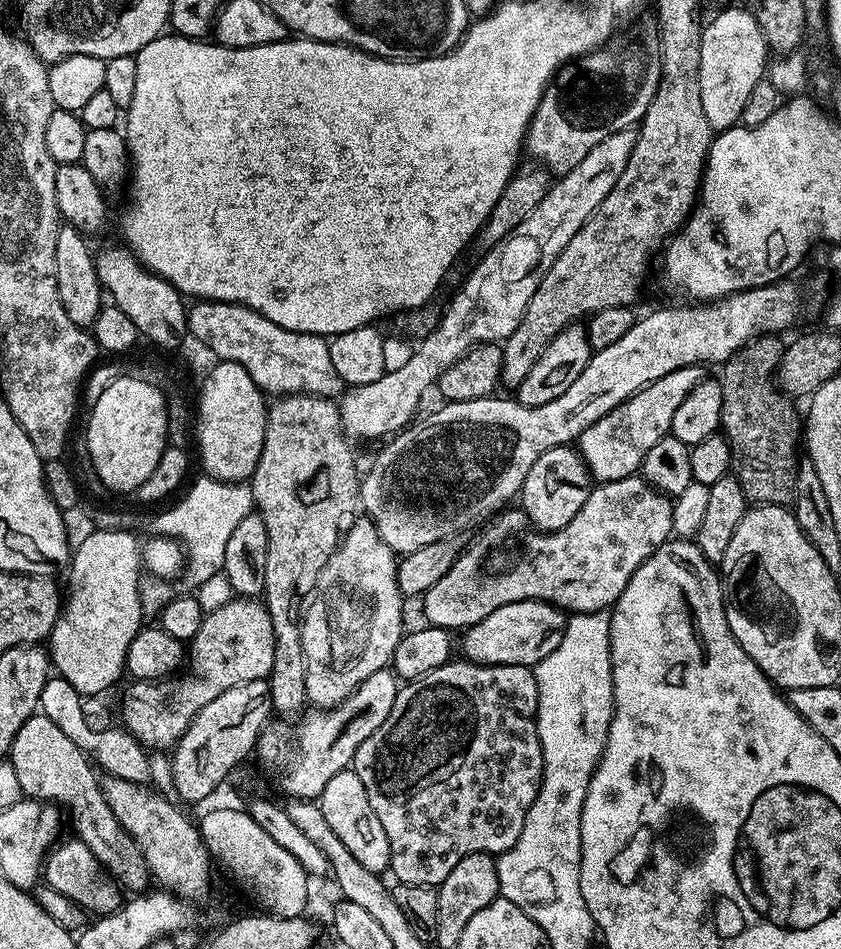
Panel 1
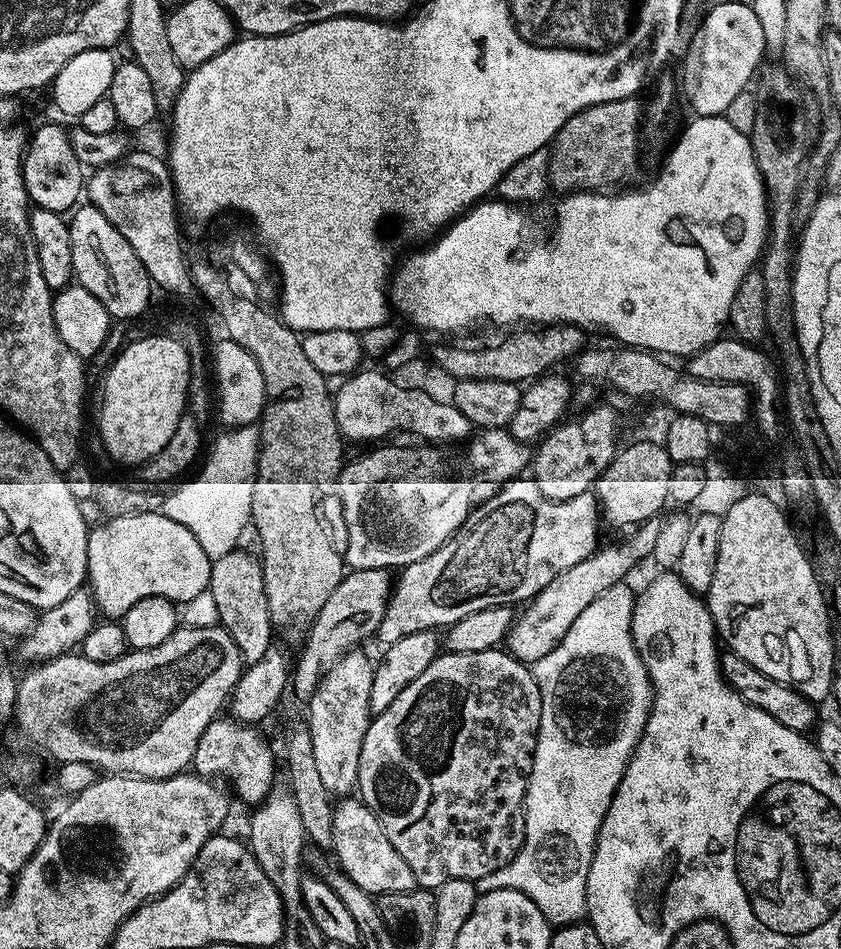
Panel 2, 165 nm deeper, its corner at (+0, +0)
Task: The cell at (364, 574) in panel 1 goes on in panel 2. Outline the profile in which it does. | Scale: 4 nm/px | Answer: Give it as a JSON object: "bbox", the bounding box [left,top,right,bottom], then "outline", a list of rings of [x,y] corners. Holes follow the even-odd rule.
{"bbox":[306,650,373,798],"outline":[[[353,650],[343,656],[332,669],[320,679],[312,699],[307,701],[308,720],[306,727],[312,735],[314,762],[318,766],[318,778],[326,786],[328,795],[344,798],[357,787],[358,760],[362,754],[362,742],[373,717],[370,706],[370,690],[373,674],[373,661],[359,656]]]}

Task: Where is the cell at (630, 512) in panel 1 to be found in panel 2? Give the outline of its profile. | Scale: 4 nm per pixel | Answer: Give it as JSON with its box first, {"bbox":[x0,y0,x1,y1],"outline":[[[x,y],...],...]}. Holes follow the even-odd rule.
{"bbox":[378,479,602,646],"outline":[[[524,479],[507,480],[497,487],[495,494],[485,504],[477,506],[441,548],[418,562],[406,565],[395,577],[392,597],[388,599],[378,633],[382,645],[389,646],[419,631],[447,629],[466,618],[466,614],[474,614],[474,610],[503,604],[523,605],[550,586],[562,570],[570,570],[570,566],[578,566],[578,562],[592,556],[601,543],[602,529],[600,502],[595,491],[578,494],[578,498],[554,501],[538,490],[535,479]]]}

